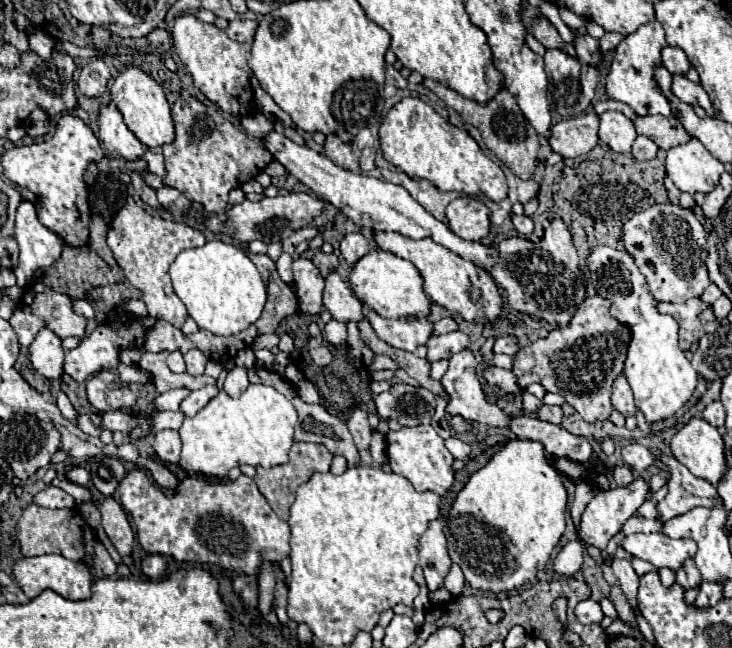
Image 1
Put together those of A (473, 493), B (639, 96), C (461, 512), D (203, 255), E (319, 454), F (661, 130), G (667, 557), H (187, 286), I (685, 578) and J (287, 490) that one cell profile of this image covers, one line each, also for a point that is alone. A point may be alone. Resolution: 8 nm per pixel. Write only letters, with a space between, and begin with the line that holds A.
A C
B
D H
E J
F
G
I

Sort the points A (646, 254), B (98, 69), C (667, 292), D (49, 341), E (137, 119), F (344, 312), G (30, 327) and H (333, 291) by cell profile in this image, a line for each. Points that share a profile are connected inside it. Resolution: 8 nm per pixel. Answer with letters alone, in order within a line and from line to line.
A C
B
D
E
F H
G

